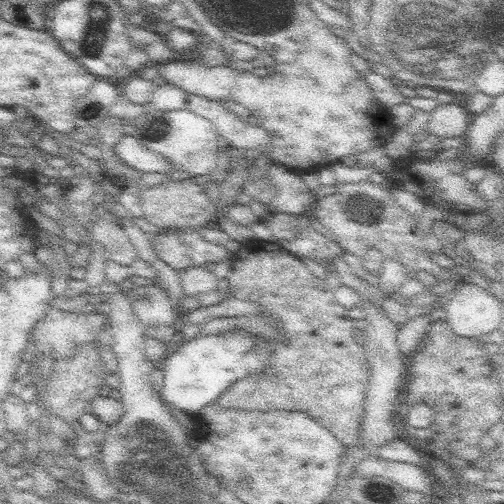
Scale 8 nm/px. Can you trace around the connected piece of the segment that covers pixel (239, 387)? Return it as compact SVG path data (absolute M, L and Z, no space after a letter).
M252 239L246 241L240 249L233 254L233 267L228 276L228 291L239 299L252 300L264 306L264 316L280 320L284 324L282 334L290 340L290 346L276 344L270 354L270 364L266 362L264 372L248 374L238 382L234 382L226 392L217 400L218 404L228 410L300 410L316 418L316 422L324 424L330 433L339 438L347 448L360 446L360 430L364 423L366 412L364 400L370 382L370 364L366 358L366 349L363 342L356 342L357 334L354 319L349 314L349 309L342 306L335 299L335 291L324 281L317 278L302 260L282 248L278 241L261 241Z

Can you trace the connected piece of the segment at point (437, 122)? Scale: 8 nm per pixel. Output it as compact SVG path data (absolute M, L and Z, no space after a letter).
M434 102L427 135L440 139L463 136L474 118L472 112L458 102Z

